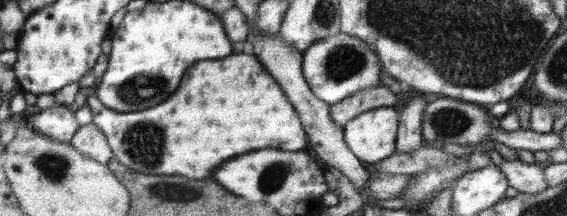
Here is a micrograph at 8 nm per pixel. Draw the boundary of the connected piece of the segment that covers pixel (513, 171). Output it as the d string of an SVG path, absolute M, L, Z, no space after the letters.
M506 160L497 167L505 174L509 186L518 193L537 194L548 188L543 174L543 165L539 163L526 164L518 160Z

